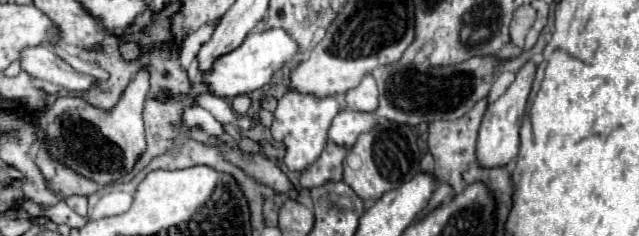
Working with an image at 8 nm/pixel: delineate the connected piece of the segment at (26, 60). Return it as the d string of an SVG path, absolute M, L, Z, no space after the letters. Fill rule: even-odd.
M50 46L24 48L20 52L20 64L22 64L22 70L26 70L28 74L38 76L40 80L64 86L72 92L88 90L94 82L92 76L74 70L70 64L58 58Z

